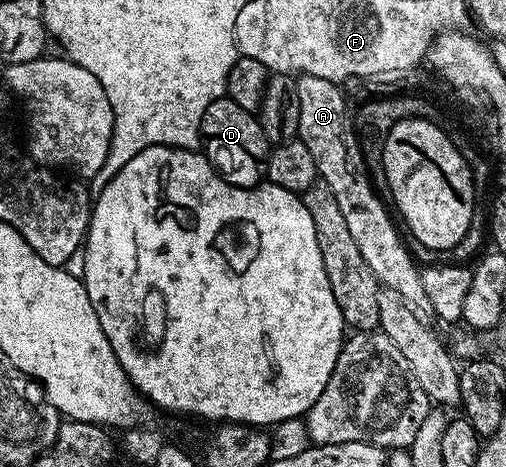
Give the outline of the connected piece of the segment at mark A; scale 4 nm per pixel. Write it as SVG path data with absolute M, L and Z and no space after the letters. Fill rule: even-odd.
M301 74L296 79L298 89L298 129L299 138L314 153L317 176L334 189L334 197L342 209L342 217L346 217L346 226L362 257L366 257L366 265L380 280L385 288L397 290L408 304L419 305L425 302L421 268L416 267L410 252L404 248L384 203L379 199L377 188L372 186L368 174L368 166L360 152L360 142L356 139L353 116L348 115L349 100L335 83L322 77L310 77Z

